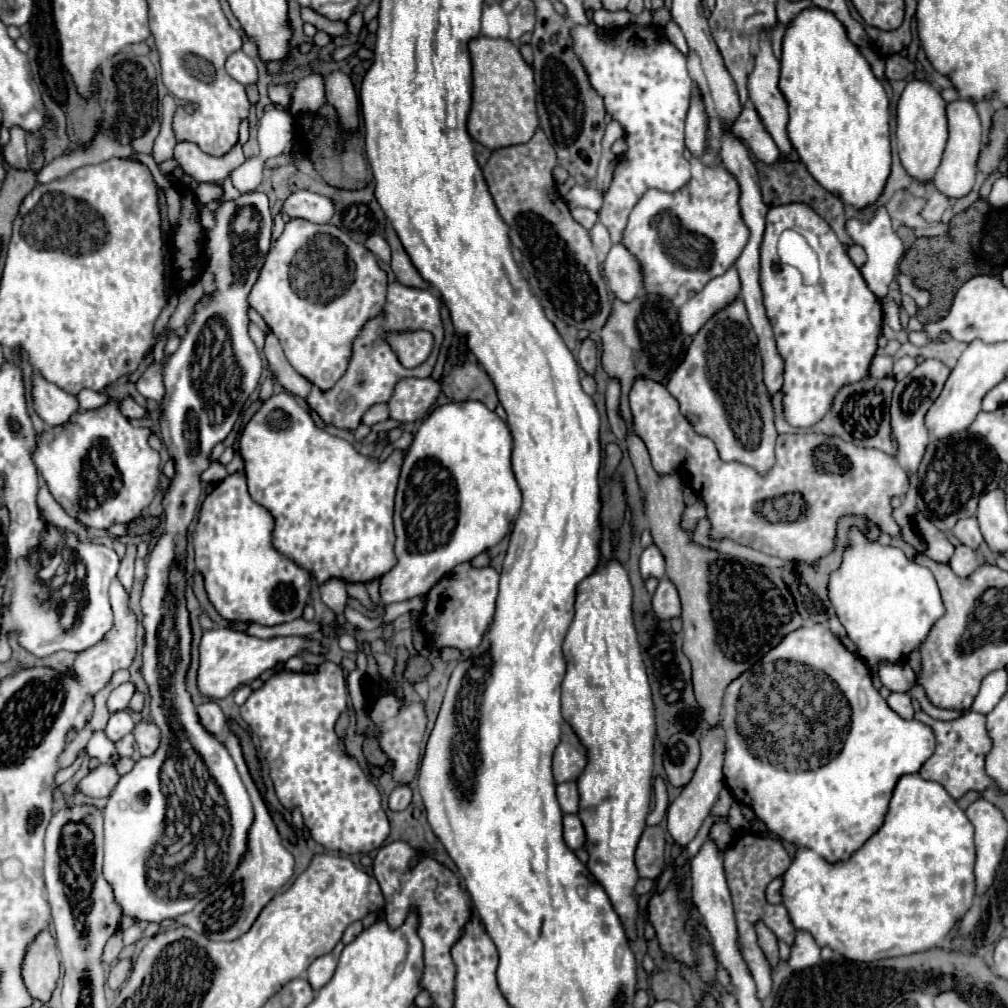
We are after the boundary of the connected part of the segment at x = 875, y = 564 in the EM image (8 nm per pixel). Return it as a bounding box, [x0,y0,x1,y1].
[828,528,944,666]

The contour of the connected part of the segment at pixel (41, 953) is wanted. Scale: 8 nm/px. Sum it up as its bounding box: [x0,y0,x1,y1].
[22,930,60,1004]

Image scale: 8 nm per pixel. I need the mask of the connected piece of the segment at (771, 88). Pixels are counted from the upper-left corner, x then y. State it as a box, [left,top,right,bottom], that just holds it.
[748,34,792,156]

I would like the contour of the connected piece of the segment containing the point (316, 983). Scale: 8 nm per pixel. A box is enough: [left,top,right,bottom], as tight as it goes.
[308,942,344,992]

